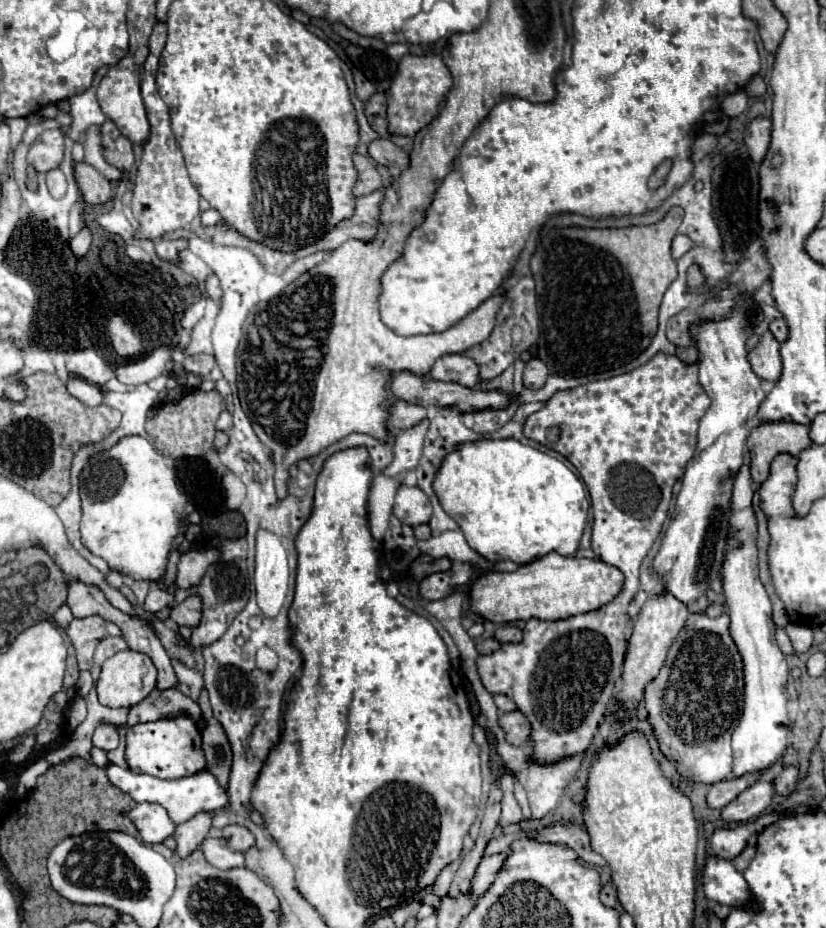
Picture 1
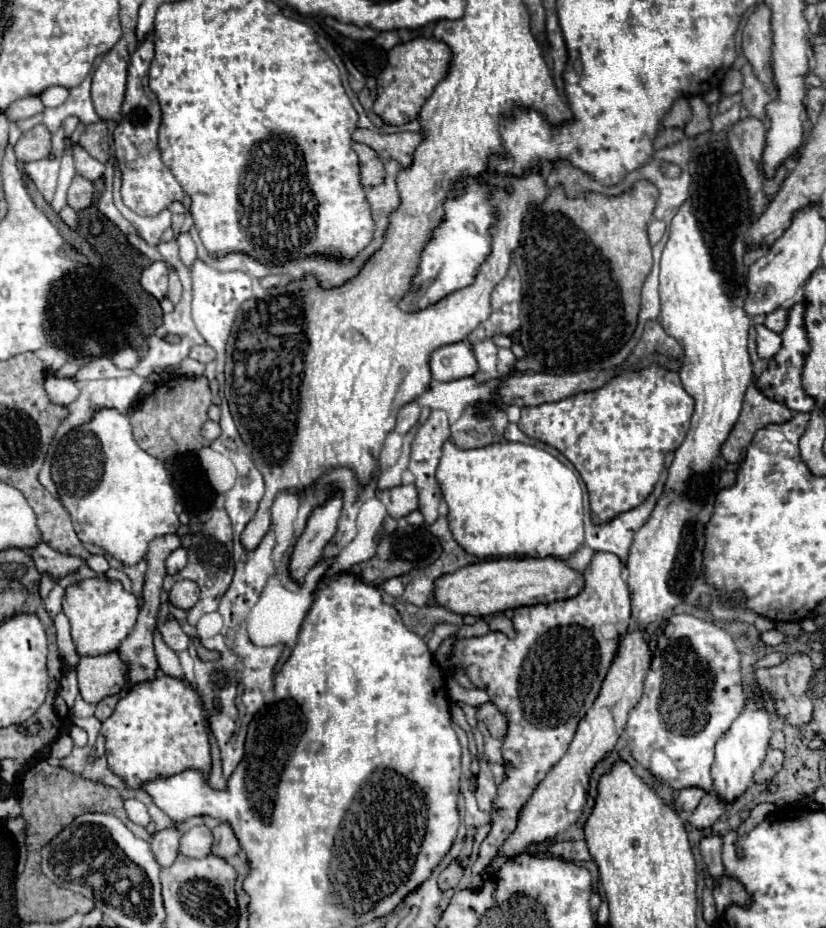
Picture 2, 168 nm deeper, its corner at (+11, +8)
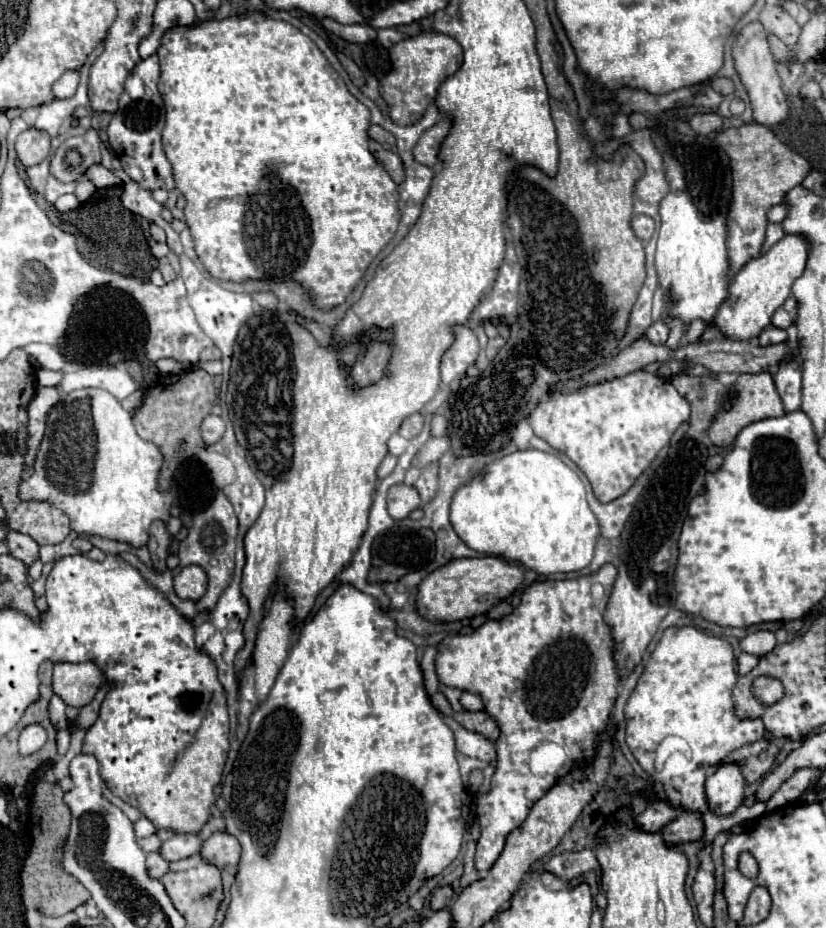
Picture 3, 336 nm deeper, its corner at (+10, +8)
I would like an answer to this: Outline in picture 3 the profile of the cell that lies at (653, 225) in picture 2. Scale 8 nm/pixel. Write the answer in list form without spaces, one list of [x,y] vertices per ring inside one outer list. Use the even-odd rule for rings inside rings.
[[[634,216],[632,218],[632,228],[634,228],[634,232],[640,240],[648,242],[654,234],[654,220],[650,216]]]

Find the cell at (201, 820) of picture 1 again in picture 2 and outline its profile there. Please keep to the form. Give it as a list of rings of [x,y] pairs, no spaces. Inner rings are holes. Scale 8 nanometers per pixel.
[[[175,826],[165,828],[165,830],[157,832],[157,834],[151,838],[151,848],[153,848],[155,860],[159,862],[159,866],[169,866],[169,864],[173,864],[173,860],[177,858],[179,840],[181,840],[181,832],[179,832]]]

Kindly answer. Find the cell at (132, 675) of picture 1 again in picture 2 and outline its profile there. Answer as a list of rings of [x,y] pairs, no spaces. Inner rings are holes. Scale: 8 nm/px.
[[[117,652],[105,656],[83,656],[75,666],[77,684],[85,702],[97,704],[105,696],[119,694],[125,688],[125,664]]]

